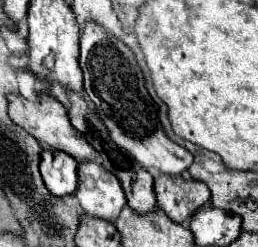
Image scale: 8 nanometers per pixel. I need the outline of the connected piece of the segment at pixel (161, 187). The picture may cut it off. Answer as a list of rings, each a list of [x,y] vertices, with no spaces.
[[[160,175],[154,181],[158,207],[180,225],[186,225],[194,211],[210,201],[210,189],[200,181],[186,181],[182,177]]]

